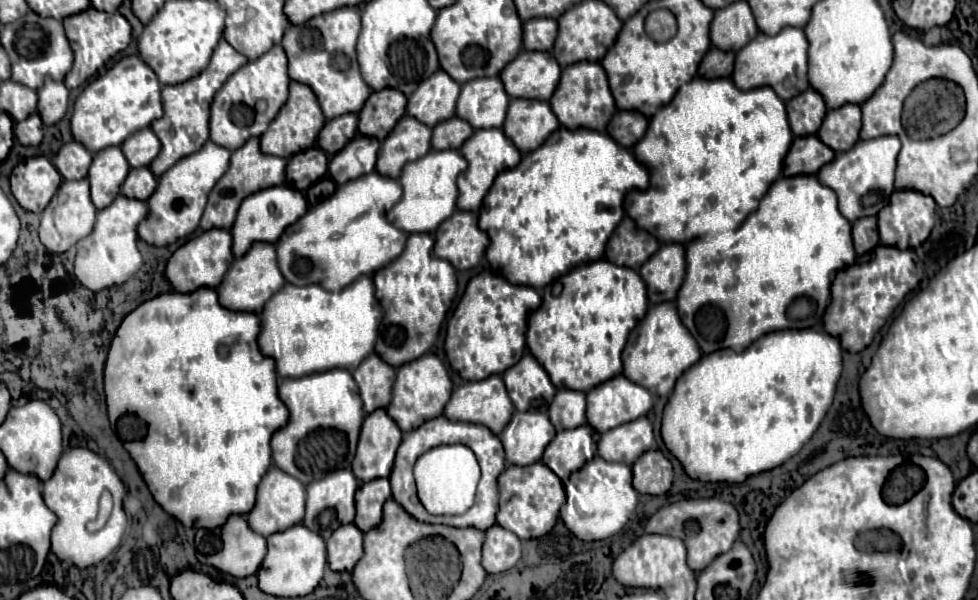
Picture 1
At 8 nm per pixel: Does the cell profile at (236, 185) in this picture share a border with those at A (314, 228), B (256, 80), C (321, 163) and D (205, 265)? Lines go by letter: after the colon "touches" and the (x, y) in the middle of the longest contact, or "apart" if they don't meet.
A: apart
B: touches (245, 142)
C: touches (285, 171)
D: touches (217, 228)

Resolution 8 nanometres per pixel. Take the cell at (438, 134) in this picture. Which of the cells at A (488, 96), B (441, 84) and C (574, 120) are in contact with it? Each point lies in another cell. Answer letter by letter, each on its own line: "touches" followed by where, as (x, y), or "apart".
A: touches (466, 121)
B: touches (443, 120)
C: apart

